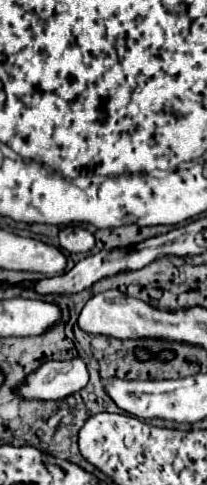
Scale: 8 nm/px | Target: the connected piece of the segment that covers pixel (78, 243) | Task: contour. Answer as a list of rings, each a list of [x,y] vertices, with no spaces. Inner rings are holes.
[[[65,227],[59,231],[59,247],[69,253],[87,253],[95,245],[95,237],[81,227]]]

